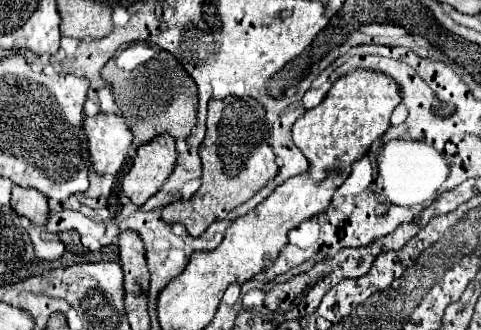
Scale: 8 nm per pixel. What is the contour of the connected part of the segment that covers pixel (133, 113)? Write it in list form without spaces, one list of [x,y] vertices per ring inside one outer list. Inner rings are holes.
[[[160,51],[158,57],[134,71],[122,71],[111,58],[102,68],[102,79],[114,85],[114,95],[118,103],[118,113],[124,115],[134,129],[134,141],[130,147],[130,157],[134,151],[154,139],[160,133],[170,133],[172,137],[188,137],[196,125],[198,115],[198,87],[194,79],[184,71],[184,67],[168,51]]]

